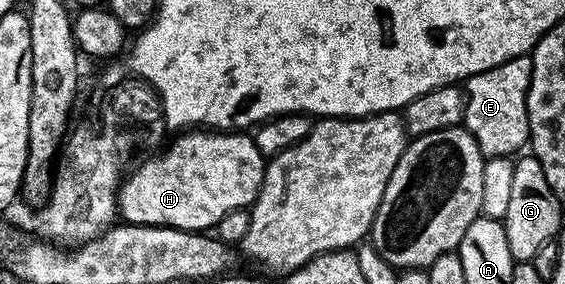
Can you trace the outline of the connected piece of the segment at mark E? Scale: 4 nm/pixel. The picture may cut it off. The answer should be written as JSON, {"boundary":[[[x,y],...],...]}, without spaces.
{"boundary":[[[513,58],[491,70],[465,79],[466,131],[476,140],[483,159],[509,158],[517,155],[518,149],[525,147],[530,140],[528,128],[528,108],[526,93],[530,87],[532,64],[530,58]]]}

